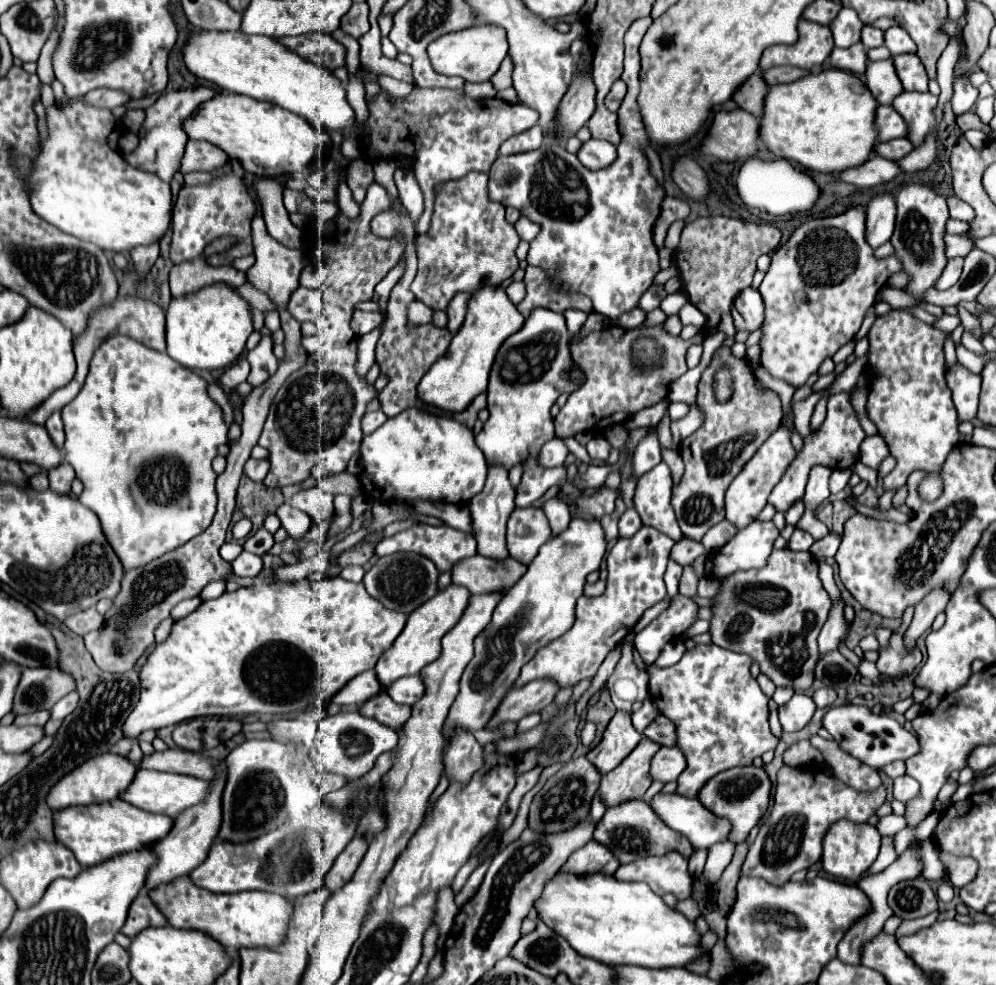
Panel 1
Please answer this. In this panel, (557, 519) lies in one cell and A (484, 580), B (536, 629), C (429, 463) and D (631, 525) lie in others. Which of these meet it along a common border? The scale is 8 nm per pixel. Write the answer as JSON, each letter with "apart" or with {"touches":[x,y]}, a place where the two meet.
{"A":"apart","B":{"touches":[563,530]},"C":"apart","D":"apart"}

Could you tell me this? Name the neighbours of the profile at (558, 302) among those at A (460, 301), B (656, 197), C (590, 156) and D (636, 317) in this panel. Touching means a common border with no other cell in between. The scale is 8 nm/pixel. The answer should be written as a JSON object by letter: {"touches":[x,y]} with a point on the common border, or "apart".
{"A":"apart","B":{"touches":[563,287]},"C":"apart","D":"apart"}

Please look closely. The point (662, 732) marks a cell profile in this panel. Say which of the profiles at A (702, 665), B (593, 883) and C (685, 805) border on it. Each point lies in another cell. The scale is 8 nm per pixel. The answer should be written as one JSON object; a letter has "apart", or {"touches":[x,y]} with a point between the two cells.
{"A":{"touches":[672,723]},"B":"apart","C":"apart"}

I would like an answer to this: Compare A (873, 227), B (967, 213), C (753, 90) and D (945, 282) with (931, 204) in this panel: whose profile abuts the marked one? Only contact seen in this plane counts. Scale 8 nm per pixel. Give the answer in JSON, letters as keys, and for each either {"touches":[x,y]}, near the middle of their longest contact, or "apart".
{"A":{"touches":[895,218]},"B":{"touches":[947,208]},"C":"apart","D":{"touches":[941,273]}}

